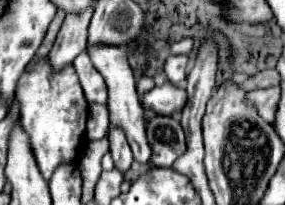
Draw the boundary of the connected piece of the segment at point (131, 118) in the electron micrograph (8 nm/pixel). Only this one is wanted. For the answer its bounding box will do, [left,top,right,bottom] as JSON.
[90,45,150,164]

